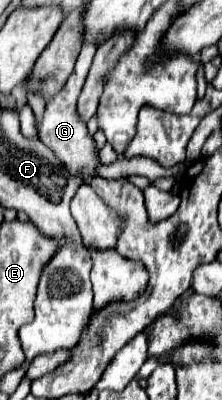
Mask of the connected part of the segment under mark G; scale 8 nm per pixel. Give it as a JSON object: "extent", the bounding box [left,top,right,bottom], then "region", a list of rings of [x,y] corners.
{"extent":[38,45,100,177],"region":[[[86,45],[86,49],[80,51],[78,55],[78,61],[76,61],[76,67],[74,67],[74,73],[68,77],[66,85],[62,87],[62,91],[52,97],[48,103],[46,103],[46,111],[44,111],[44,119],[38,127],[38,133],[40,133],[40,141],[44,145],[48,145],[54,155],[58,157],[58,161],[62,161],[62,165],[76,177],[94,177],[96,175],[96,167],[100,167],[100,155],[98,155],[98,149],[96,149],[96,141],[94,137],[90,135],[88,131],[88,125],[86,121],[80,117],[78,113],[78,95],[82,91],[82,85],[84,85],[84,79],[86,79],[86,73],[90,69],[90,63],[92,63],[92,57],[94,57],[96,49],[90,49],[90,45]]]}

